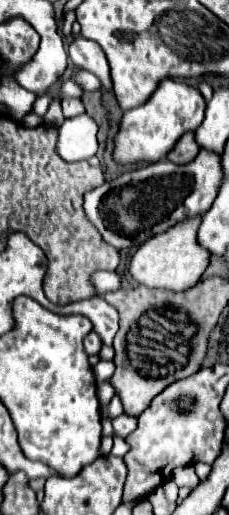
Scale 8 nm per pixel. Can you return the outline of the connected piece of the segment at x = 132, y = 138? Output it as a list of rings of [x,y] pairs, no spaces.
[[[172,78],[162,80],[156,92],[148,98],[148,102],[128,110],[122,116],[122,128],[116,136],[114,158],[120,164],[140,162],[140,160],[156,162],[156,160],[166,158],[166,154],[174,148],[174,144],[184,132],[196,130],[202,124],[204,108],[206,108],[206,102],[194,86],[188,86]]]

